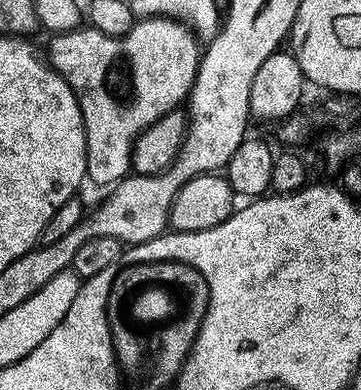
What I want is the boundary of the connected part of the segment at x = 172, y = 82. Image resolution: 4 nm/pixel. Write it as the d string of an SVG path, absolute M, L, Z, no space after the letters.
M149 16L147 19L137 20L131 31L124 37L111 37L110 35L102 34L100 30L93 27L79 27L70 33L61 33L51 38L52 46L48 49L48 55L46 54L47 60L50 62L52 69L61 75L73 92L79 96L81 111L84 113L87 180L90 183L93 182L98 187L107 186L106 188L109 188L128 177L132 171L133 148L136 141L149 128L163 120L168 114L177 112L188 101L192 87L198 81L196 72L200 69L200 45L196 42L195 35L197 36L187 24L169 20L164 16Z

